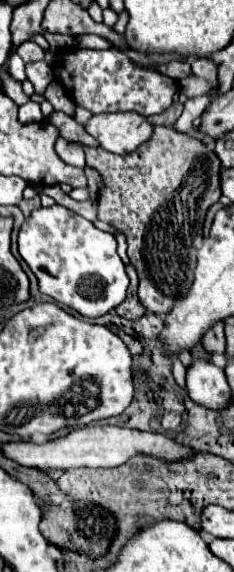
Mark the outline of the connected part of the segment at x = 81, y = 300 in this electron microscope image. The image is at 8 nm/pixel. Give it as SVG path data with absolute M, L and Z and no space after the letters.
M55 204L51 208L33 210L31 216L23 222L23 226L19 230L17 244L19 244L21 258L27 262L31 272L37 276L41 294L51 296L55 302L73 308L75 312L79 312L85 318L99 318L99 316L111 312L127 296L129 278L125 274L125 264L121 262L121 258L117 254L115 236L97 230L89 220L85 220L83 216L63 208L59 204Z

